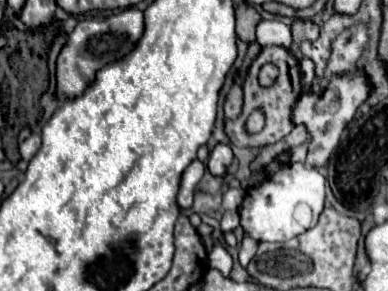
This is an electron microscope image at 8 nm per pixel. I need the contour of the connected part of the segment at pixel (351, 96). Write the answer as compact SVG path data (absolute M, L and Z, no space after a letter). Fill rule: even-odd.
M362 68L354 70L354 72L342 72L342 74L334 74L328 82L328 86L324 88L324 92L316 94L302 94L300 100L296 102L294 110L292 110L292 122L298 126L306 126L308 134L310 134L310 144L308 144L308 158L306 162L320 168L328 162L332 150L338 146L340 134L344 132L344 128L348 126L348 122L354 118L356 110L370 98L372 94L372 82L368 80L368 76L364 74Z

